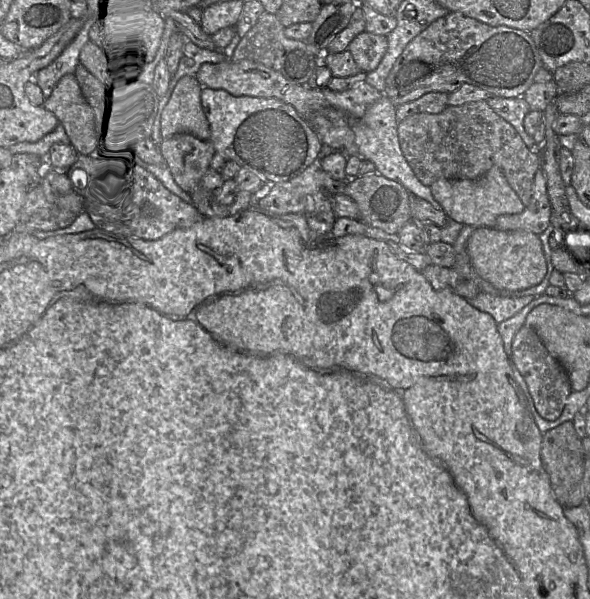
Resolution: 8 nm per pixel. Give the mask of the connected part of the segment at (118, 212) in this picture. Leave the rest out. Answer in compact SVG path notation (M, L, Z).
M102 166L93 183L80 195L94 228L121 236L155 240L177 228L188 228L202 216L195 207L169 192L145 169Z

